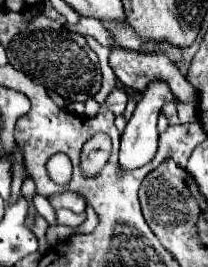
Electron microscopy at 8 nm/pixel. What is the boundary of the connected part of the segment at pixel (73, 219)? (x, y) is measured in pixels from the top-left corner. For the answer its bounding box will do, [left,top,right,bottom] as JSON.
[56,210,86,228]

